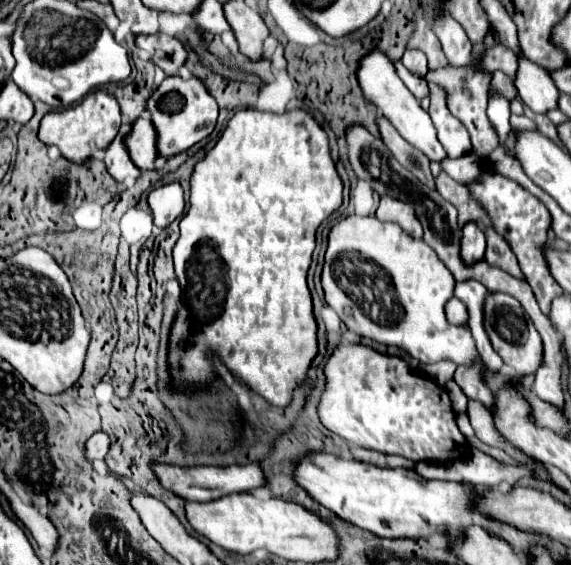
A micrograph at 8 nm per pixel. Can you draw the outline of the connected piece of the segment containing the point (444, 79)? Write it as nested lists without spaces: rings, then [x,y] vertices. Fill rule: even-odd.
[[[442,67],[438,71],[428,71],[424,81],[428,83],[436,83],[444,89],[448,89],[448,109],[450,113],[454,113],[458,117],[458,121],[468,127],[468,133],[472,137],[472,151],[480,157],[488,157],[496,147],[498,147],[498,135],[492,127],[492,123],[486,117],[486,91],[488,91],[488,83],[490,83],[490,75],[484,71],[476,71],[470,67]]]

